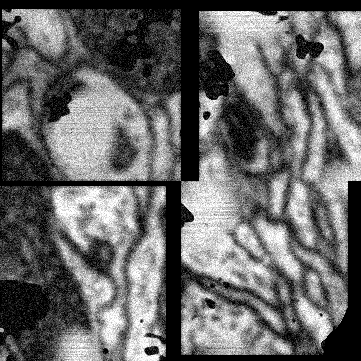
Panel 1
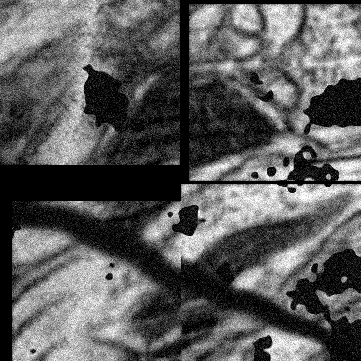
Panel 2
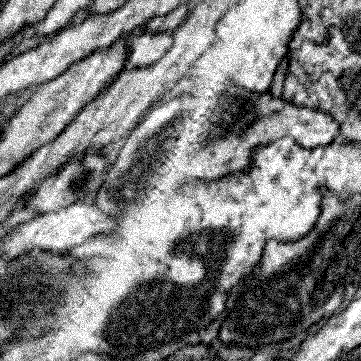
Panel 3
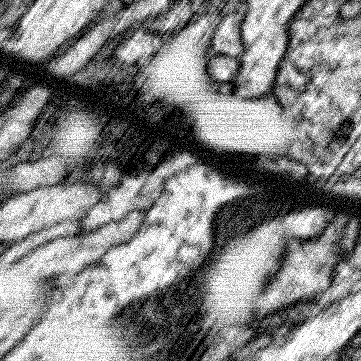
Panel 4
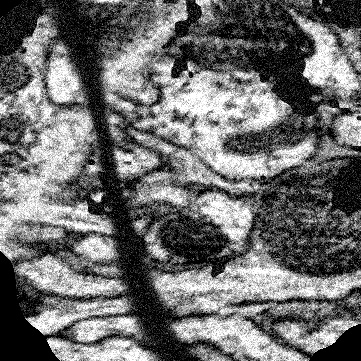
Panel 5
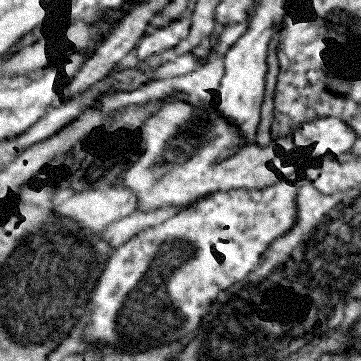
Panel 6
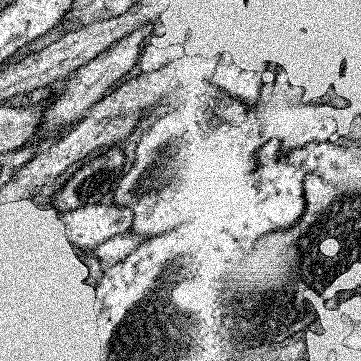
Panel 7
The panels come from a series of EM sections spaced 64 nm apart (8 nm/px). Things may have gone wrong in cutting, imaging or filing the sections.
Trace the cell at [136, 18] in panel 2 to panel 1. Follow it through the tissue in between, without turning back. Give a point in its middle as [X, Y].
[298, 209]

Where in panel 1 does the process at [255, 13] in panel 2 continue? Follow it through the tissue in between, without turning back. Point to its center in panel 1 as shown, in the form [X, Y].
[314, 289]

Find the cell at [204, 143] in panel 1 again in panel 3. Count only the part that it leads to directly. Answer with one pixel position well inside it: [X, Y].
[56, 232]

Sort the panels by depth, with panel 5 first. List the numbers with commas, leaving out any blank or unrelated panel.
5, 1, 6, 7, 3, 4, 2

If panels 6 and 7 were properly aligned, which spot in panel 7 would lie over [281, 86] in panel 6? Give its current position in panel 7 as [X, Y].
[280, 73]

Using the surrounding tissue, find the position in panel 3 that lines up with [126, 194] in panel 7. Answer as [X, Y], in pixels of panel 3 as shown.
[119, 192]

